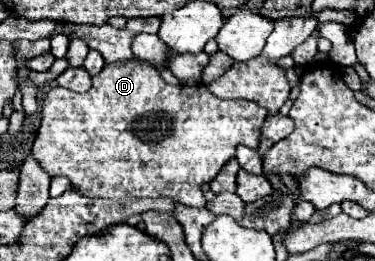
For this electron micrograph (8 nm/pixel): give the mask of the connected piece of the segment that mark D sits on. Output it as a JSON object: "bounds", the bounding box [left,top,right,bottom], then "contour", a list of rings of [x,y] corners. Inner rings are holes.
{"bounds":[31,58,267,208],"contour":[[[131,58],[131,60],[123,60],[123,62],[113,62],[107,64],[97,76],[93,76],[93,86],[85,92],[71,92],[67,88],[61,86],[53,86],[45,98],[43,98],[43,106],[41,106],[41,126],[37,130],[35,142],[31,146],[31,154],[33,158],[39,162],[39,166],[53,178],[53,176],[65,176],[69,178],[71,186],[75,190],[79,190],[81,194],[87,196],[97,196],[97,198],[107,198],[107,200],[115,200],[115,198],[157,198],[157,196],[169,196],[175,198],[175,202],[181,202],[185,206],[195,206],[195,208],[203,208],[207,204],[203,192],[201,191],[201,184],[203,182],[211,182],[217,172],[223,168],[223,164],[227,160],[231,160],[235,156],[235,146],[237,144],[247,144],[249,148],[257,148],[259,144],[259,130],[263,126],[263,120],[267,116],[267,110],[257,106],[255,102],[249,100],[219,100],[217,96],[213,96],[203,84],[199,86],[171,86],[167,84],[159,70],[151,64],[147,64],[145,60],[139,58]]]}

